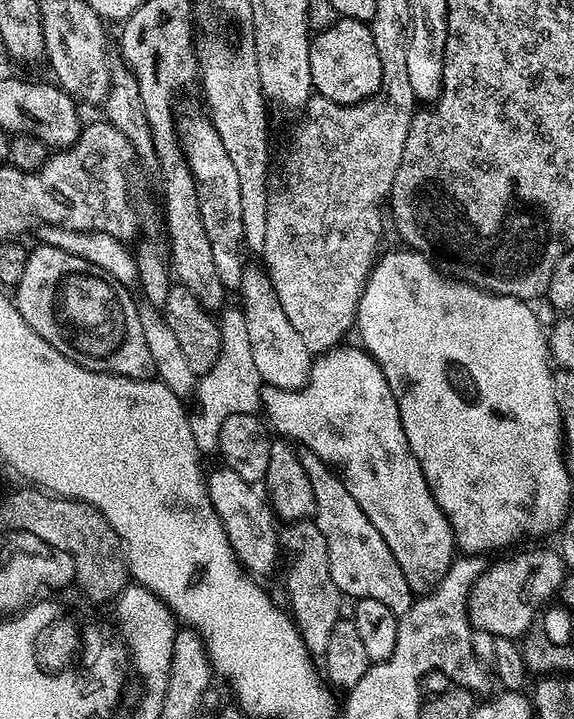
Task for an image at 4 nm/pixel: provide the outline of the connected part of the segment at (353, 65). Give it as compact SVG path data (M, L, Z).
M337 19L335 24L312 36L310 74L313 89L335 104L361 104L380 89L382 62L374 46L371 27L362 20Z

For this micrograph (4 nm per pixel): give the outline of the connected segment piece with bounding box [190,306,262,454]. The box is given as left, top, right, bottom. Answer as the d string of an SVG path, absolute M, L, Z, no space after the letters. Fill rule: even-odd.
M239 306L225 307L219 313L220 353L214 370L199 377L194 393L196 412L191 413L192 433L196 449L202 454L215 453L218 449L218 430L230 414L256 414L261 411L260 393L262 381L258 370L254 370L254 354L250 350L250 337L246 330L246 314Z

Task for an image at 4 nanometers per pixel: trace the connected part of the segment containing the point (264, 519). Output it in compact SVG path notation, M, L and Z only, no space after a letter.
M217 466L206 476L208 497L212 509L218 514L220 525L226 530L226 538L232 547L232 553L241 568L253 577L268 576L278 568L278 526L276 528L274 514L263 495L253 485L247 484L234 470Z

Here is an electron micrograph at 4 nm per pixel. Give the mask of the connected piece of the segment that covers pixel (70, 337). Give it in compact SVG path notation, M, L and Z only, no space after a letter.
M37 243L26 258L22 278L14 289L14 303L17 310L26 318L28 325L38 333L58 354L70 362L95 372L109 372L135 380L146 380L153 375L152 361L147 357L146 338L142 338L142 322L137 301L128 297L129 289L117 287L109 277L101 274L81 256L70 254L49 244Z

